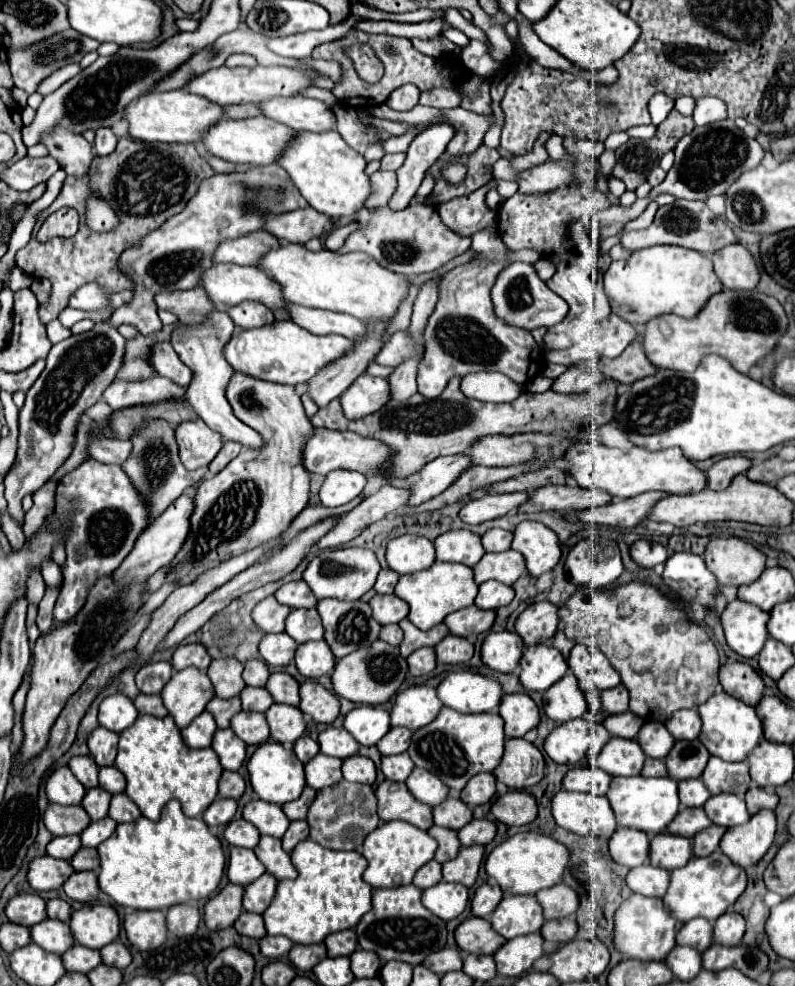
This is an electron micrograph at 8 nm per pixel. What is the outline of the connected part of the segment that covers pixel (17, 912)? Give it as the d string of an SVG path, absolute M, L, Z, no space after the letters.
M19 893L19 895L15 895L7 903L5 913L7 913L11 923L27 925L27 927L33 927L39 921L47 919L45 901L39 895L35 895L35 893Z

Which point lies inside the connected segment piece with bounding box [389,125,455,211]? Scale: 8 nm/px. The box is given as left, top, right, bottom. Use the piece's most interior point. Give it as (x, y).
(429, 144)

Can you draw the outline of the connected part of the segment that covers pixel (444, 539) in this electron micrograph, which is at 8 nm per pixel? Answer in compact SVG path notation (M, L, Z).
M465 529L447 531L447 535L439 535L439 539L435 539L435 549L437 561L453 561L469 567L479 563L479 559L485 555L481 539Z

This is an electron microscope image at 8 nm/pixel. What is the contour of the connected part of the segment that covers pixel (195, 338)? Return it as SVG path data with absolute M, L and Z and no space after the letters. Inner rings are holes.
M215 309L215 311L211 311L211 315L207 315L205 321L179 323L171 333L171 345L173 345L175 353L179 353L179 359L193 371L193 379L187 387L187 401L191 401L195 413L211 429L221 433L223 439L241 443L251 449L259 449L259 447L263 447L261 435L233 415L231 405L225 397L225 387L233 375L233 367L223 359L223 345L231 339L233 327L235 325L233 325L231 317L227 315L227 311Z

